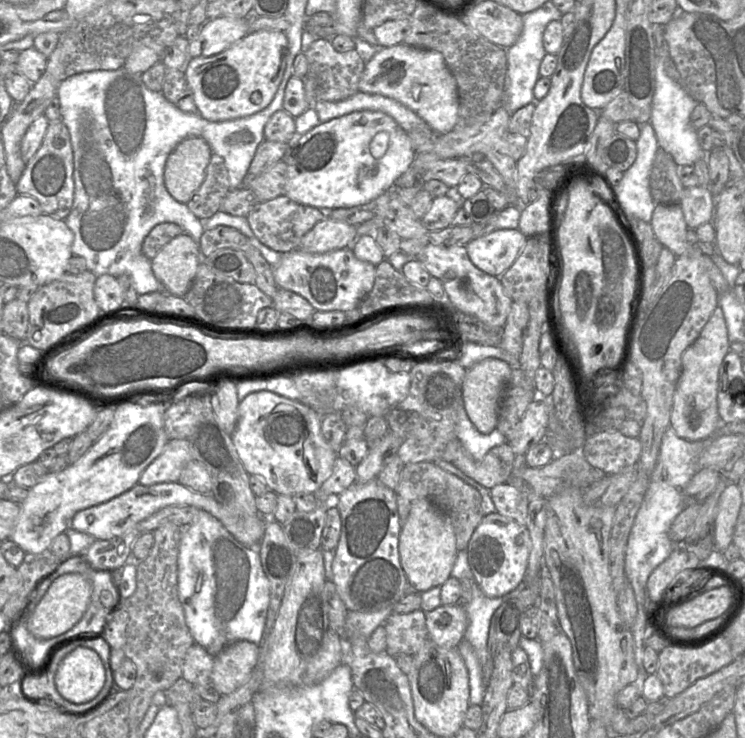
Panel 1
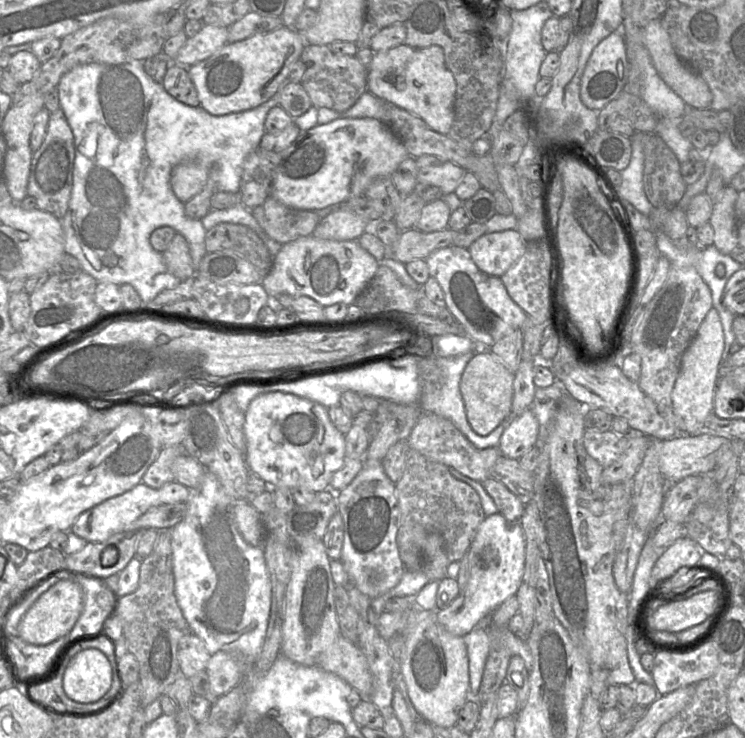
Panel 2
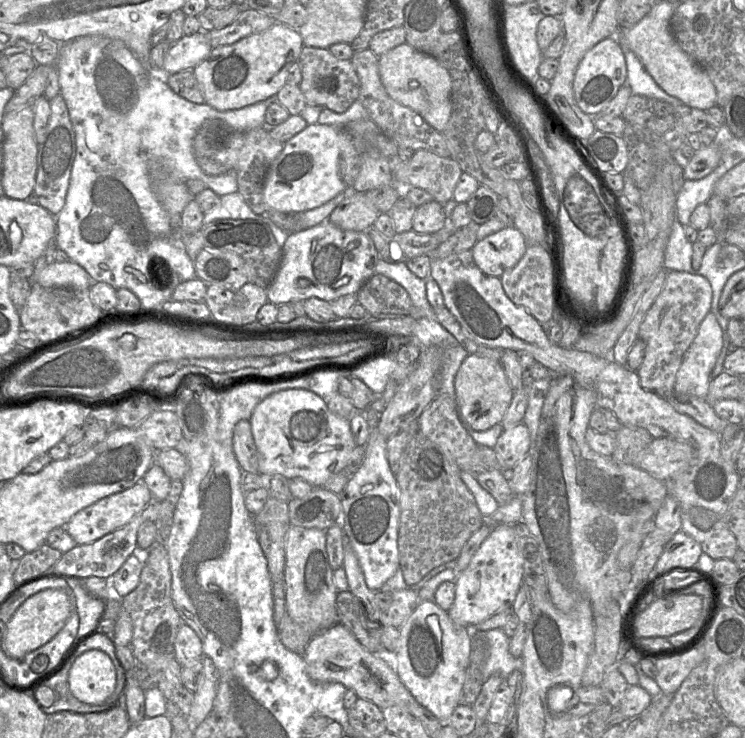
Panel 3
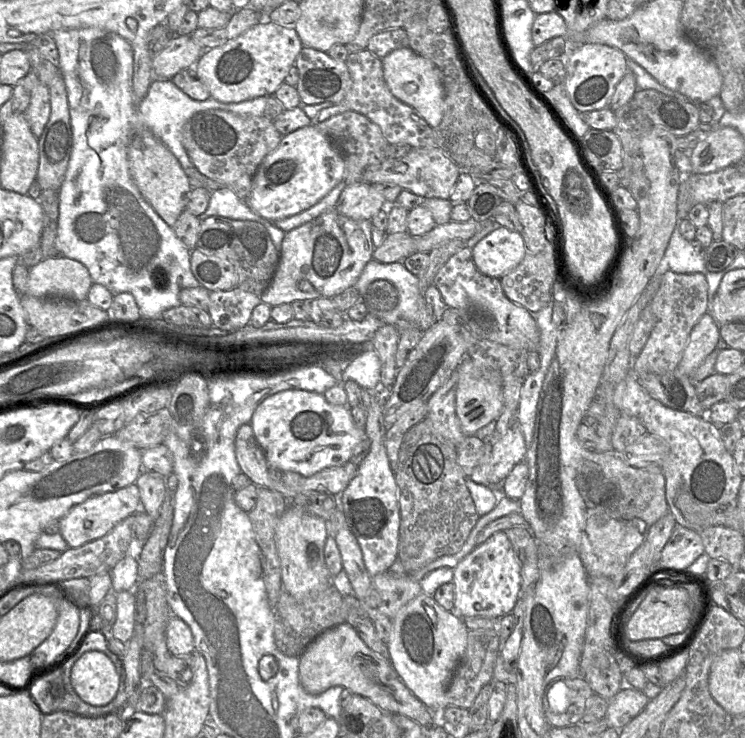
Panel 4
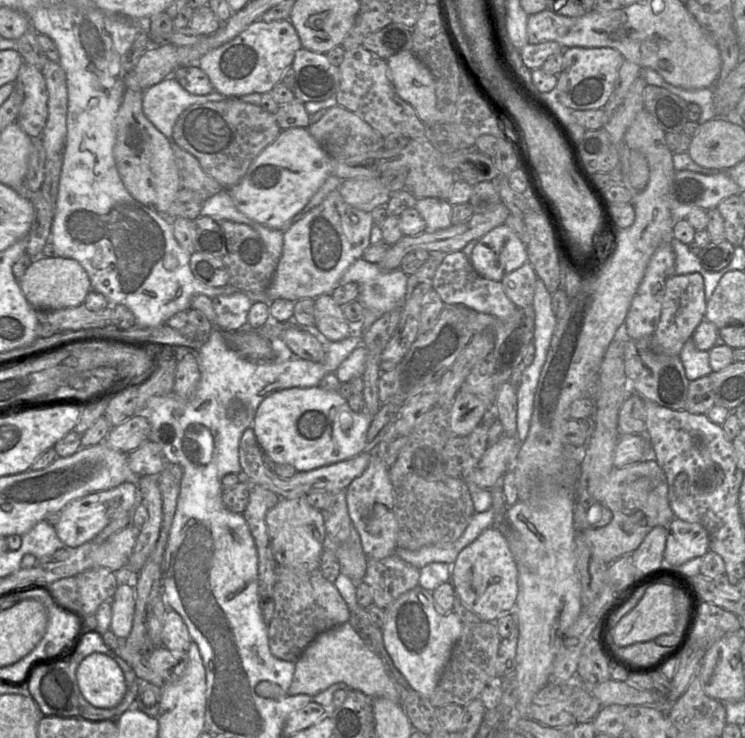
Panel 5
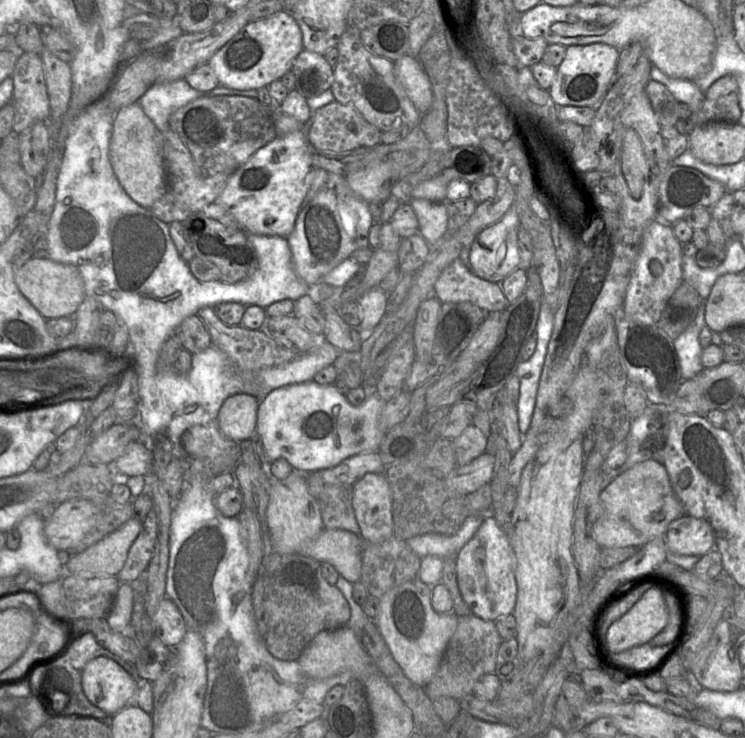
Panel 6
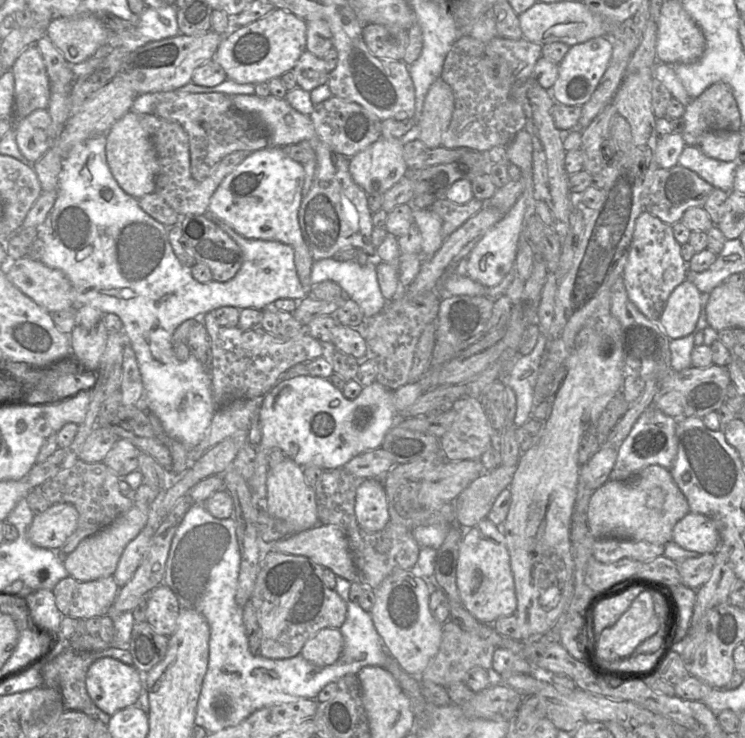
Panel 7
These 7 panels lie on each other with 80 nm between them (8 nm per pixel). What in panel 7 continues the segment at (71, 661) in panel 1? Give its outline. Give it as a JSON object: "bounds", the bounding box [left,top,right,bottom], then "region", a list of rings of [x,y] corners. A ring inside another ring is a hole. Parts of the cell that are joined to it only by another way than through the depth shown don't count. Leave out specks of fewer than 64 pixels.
{"bounds":[86,657,143,716],"region":[[[106,657],[89,667],[86,689],[94,704],[112,716],[137,703],[143,684],[134,666]]]}

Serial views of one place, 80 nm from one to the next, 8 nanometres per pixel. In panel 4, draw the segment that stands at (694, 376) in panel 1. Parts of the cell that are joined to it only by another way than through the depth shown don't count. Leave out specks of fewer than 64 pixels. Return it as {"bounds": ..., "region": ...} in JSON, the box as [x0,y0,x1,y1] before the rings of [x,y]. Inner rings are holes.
{"bounds":[678,314,720,376],"region":[[[709,314],[703,315],[691,331],[690,338],[678,369],[691,376],[717,347],[720,339],[718,322]]]}

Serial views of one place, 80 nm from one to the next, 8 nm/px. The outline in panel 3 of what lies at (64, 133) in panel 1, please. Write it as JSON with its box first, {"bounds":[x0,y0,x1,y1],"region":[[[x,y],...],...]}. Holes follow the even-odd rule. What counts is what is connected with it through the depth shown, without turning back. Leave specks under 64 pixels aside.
{"bounds":[33,93,76,217],"region":[[[60,93],[50,100],[50,109],[51,114],[45,133],[37,143],[37,172],[33,193],[38,198],[38,204],[57,217],[65,204],[76,154],[76,141],[69,112]]]}

